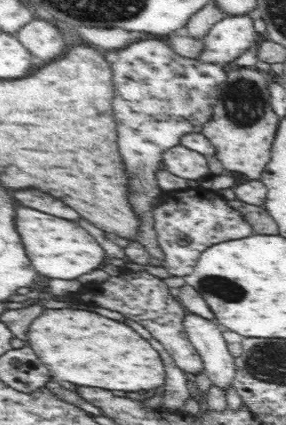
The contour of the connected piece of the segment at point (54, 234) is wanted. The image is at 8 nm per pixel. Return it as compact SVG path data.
M20 207L18 231L22 235L26 253L38 275L52 277L52 279L76 279L104 265L106 259L104 249L76 221L54 219L54 215L46 215L30 207Z

